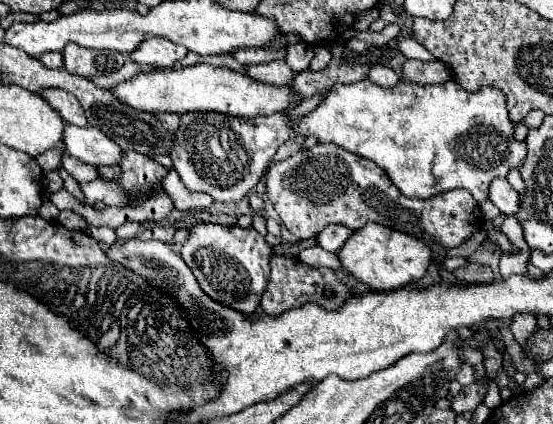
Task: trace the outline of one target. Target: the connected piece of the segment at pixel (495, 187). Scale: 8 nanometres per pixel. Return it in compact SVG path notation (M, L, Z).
M495 179L489 185L489 199L503 215L515 215L519 211L519 195L507 179Z

